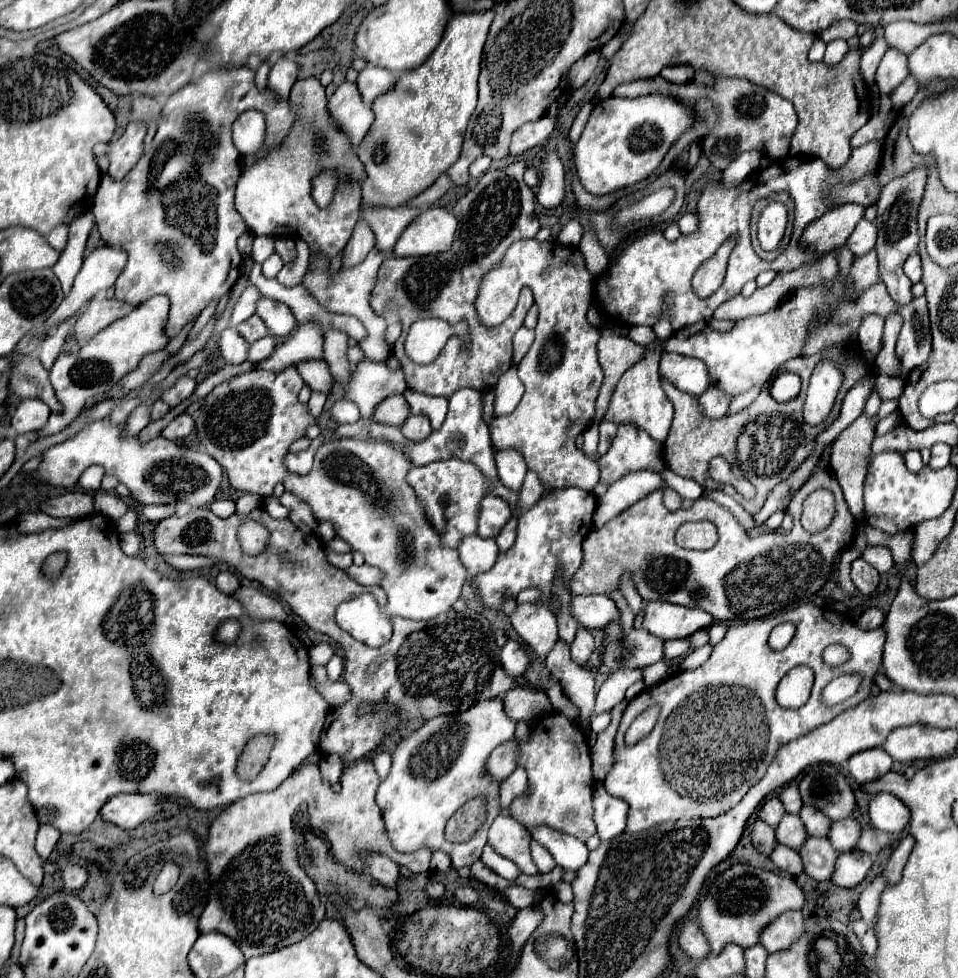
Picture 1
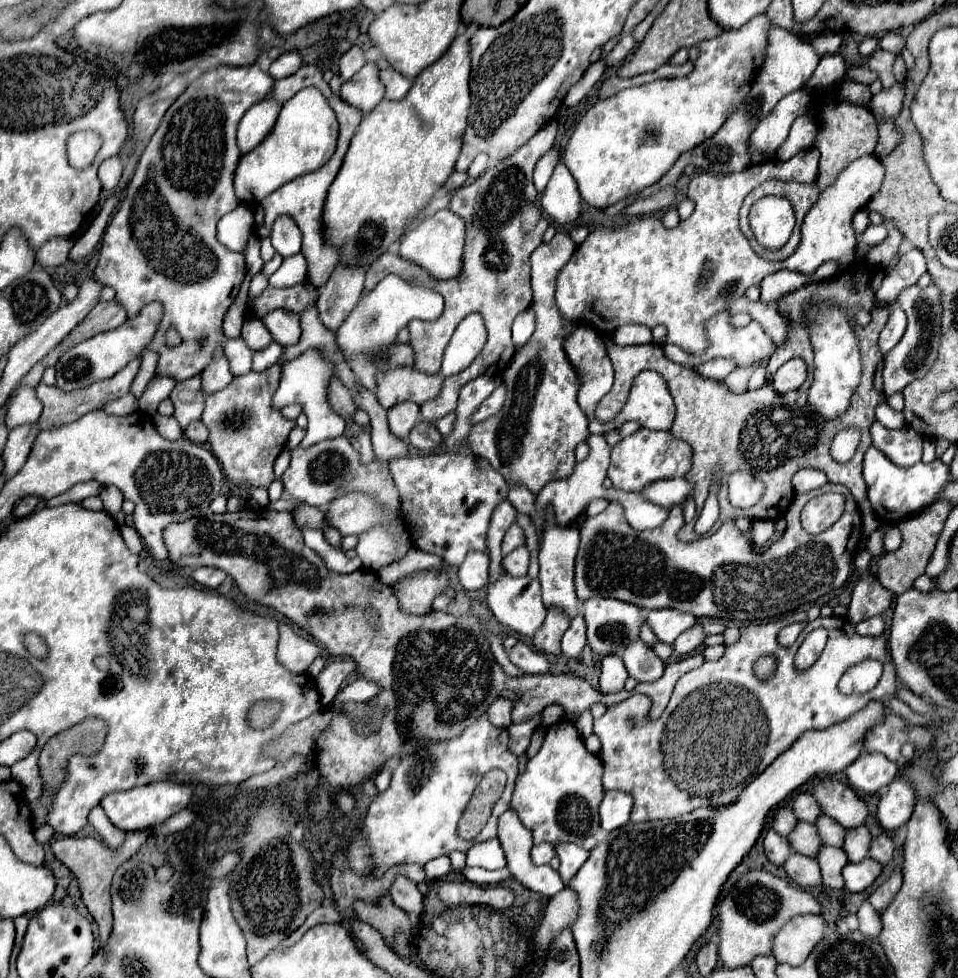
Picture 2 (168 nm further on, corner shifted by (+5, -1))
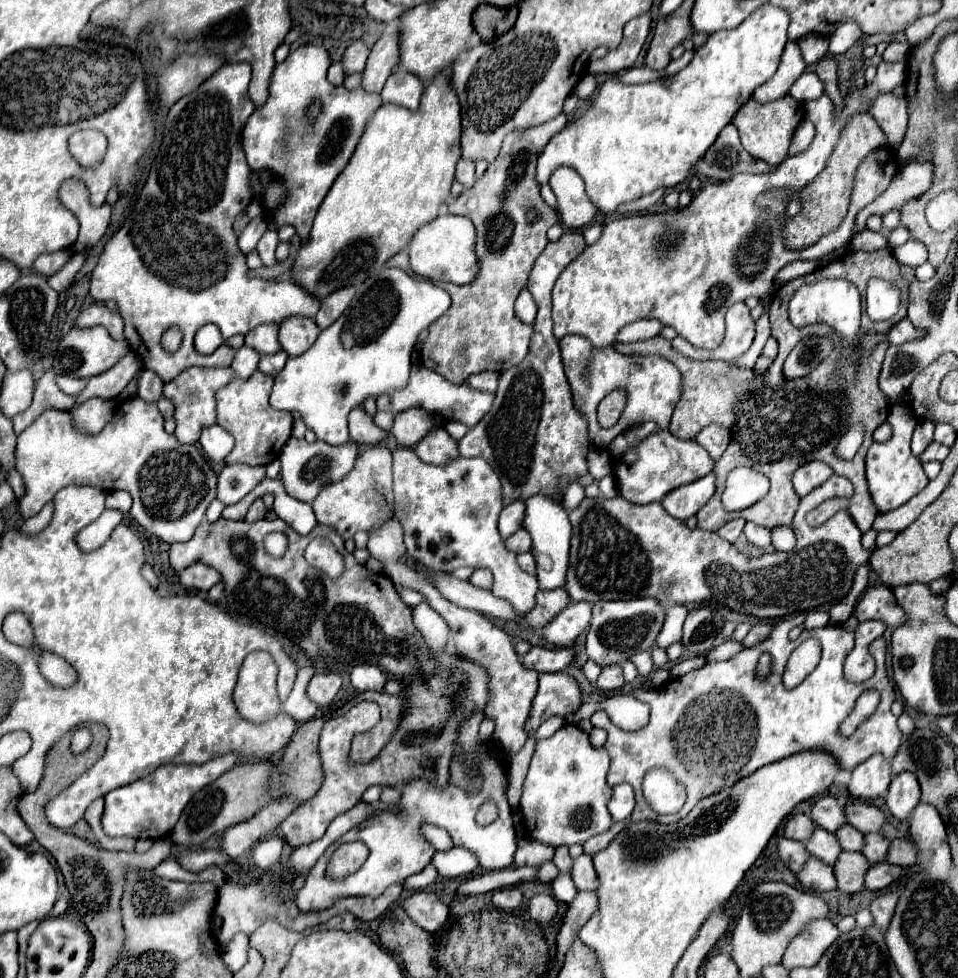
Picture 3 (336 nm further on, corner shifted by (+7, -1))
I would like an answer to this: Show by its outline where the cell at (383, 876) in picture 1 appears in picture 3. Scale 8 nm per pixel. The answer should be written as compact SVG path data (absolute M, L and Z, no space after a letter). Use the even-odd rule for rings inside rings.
M415 892L403 904L405 912L413 922L417 922L427 932L437 932L447 924L449 906L437 898L433 892Z

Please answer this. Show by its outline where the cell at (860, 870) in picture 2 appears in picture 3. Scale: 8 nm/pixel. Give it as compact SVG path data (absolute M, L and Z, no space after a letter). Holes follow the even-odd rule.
M879 862L879 864L869 868L867 878L865 878L865 888L867 890L885 890L887 886L897 882L905 874L907 874L907 868L903 868L903 866L893 866L893 864L887 864L887 862Z

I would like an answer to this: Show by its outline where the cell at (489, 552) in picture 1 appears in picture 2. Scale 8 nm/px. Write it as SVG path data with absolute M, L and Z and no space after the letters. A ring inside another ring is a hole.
M469 552L465 562L459 566L459 580L465 590L479 590L487 584L489 572L489 554L487 552Z

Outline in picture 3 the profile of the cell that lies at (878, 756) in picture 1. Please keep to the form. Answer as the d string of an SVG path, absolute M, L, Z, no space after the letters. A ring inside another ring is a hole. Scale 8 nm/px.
M873 754L861 762L851 776L849 792L855 798L879 798L891 784L891 762L883 754Z

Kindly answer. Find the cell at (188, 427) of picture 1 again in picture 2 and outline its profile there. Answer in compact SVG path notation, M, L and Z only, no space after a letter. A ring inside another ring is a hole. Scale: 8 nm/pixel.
M191 422L185 428L185 438L189 438L191 442L207 442L207 428L203 426L203 422Z

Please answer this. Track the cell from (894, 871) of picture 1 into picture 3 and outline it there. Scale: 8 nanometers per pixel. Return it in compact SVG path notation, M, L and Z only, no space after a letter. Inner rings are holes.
M885 892L885 894L881 894L879 898L875 898L875 900L871 902L869 910L871 910L871 914L873 914L875 926L879 926L881 930L887 930L891 918L893 918L895 906L897 906L897 898L899 898L897 892Z

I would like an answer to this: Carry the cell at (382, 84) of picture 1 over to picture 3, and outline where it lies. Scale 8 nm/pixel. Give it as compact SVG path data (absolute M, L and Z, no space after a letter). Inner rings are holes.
M399 70L387 78L385 88L381 90L381 98L383 102L391 102L409 110L417 110L423 90L425 90L425 82L421 78L417 78L415 74L407 70Z

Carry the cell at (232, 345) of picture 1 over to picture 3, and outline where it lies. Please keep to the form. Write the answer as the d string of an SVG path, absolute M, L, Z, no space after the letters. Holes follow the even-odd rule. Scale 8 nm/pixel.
M243 346L235 352L235 360L233 360L231 368L235 370L235 376L247 380L257 370L257 364L259 364L259 352L255 352L249 346Z

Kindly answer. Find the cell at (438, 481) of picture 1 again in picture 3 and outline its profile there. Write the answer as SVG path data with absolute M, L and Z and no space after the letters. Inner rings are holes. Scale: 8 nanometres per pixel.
M397 448L393 452L393 492L395 518L403 528L409 558L415 558L425 566L441 572L453 572L459 566L489 568L495 576L491 592L497 598L509 600L521 616L525 616L535 606L535 592L539 590L537 578L523 572L515 560L515 554L505 548L505 542L497 530L499 510L503 508L501 482L499 476L491 470L491 466L483 462L483 458L457 458L445 466L433 466L421 462L411 448Z

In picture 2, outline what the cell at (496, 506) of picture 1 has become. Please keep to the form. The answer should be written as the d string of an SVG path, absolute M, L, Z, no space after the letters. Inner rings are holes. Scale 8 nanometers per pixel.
M499 502L497 508L491 514L491 522L489 522L489 532L487 532L487 550L491 556L491 570L489 570L489 582L495 582L495 578L501 578L501 540L505 530L515 522L515 514L517 510L507 502Z

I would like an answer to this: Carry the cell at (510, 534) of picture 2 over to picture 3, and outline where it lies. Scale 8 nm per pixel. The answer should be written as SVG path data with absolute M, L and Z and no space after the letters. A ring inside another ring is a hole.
M521 528L521 530L517 530L513 536L509 536L509 538L505 540L505 544L507 544L507 548L509 548L511 552L515 552L515 554L529 552L529 550L531 550L531 536L529 536L529 532L527 532L525 528Z

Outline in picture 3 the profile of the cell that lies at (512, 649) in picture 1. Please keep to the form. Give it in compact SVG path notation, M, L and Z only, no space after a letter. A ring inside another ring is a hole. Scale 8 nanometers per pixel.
M535 646L523 656L523 666L529 670L543 672L561 672L565 670L575 658L575 648L541 648Z

